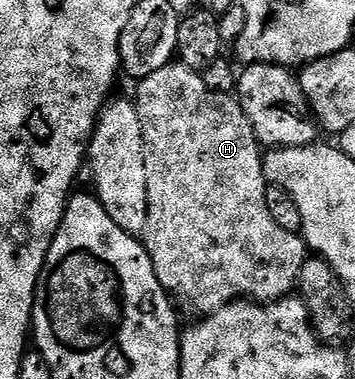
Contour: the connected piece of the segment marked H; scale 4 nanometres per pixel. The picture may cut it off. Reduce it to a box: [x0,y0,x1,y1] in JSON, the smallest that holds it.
[134,63,310,315]

